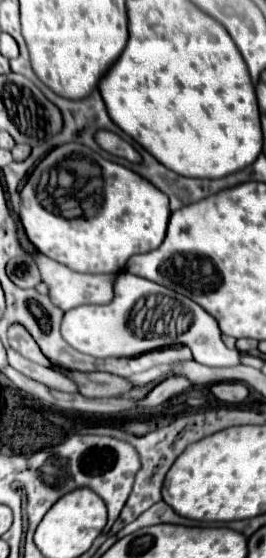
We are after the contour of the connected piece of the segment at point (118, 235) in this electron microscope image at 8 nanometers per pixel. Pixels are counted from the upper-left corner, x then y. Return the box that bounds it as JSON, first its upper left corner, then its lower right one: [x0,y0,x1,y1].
[20,142,170,274]

